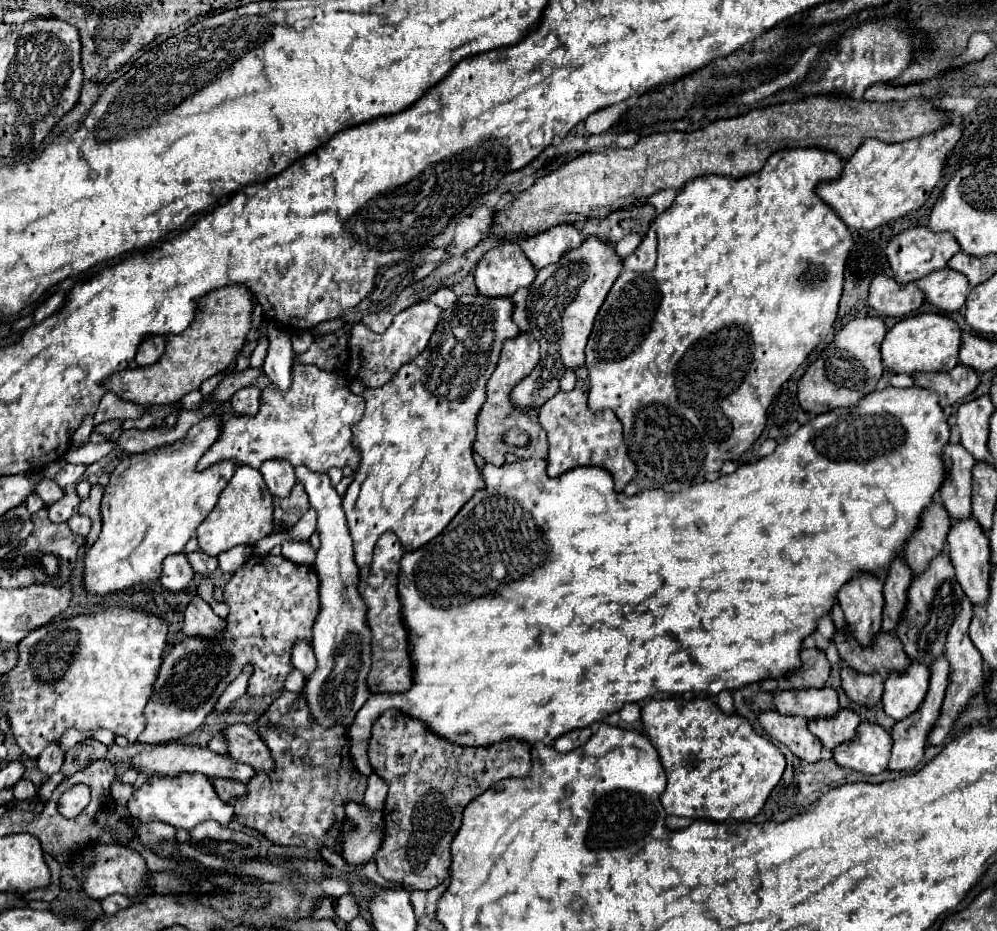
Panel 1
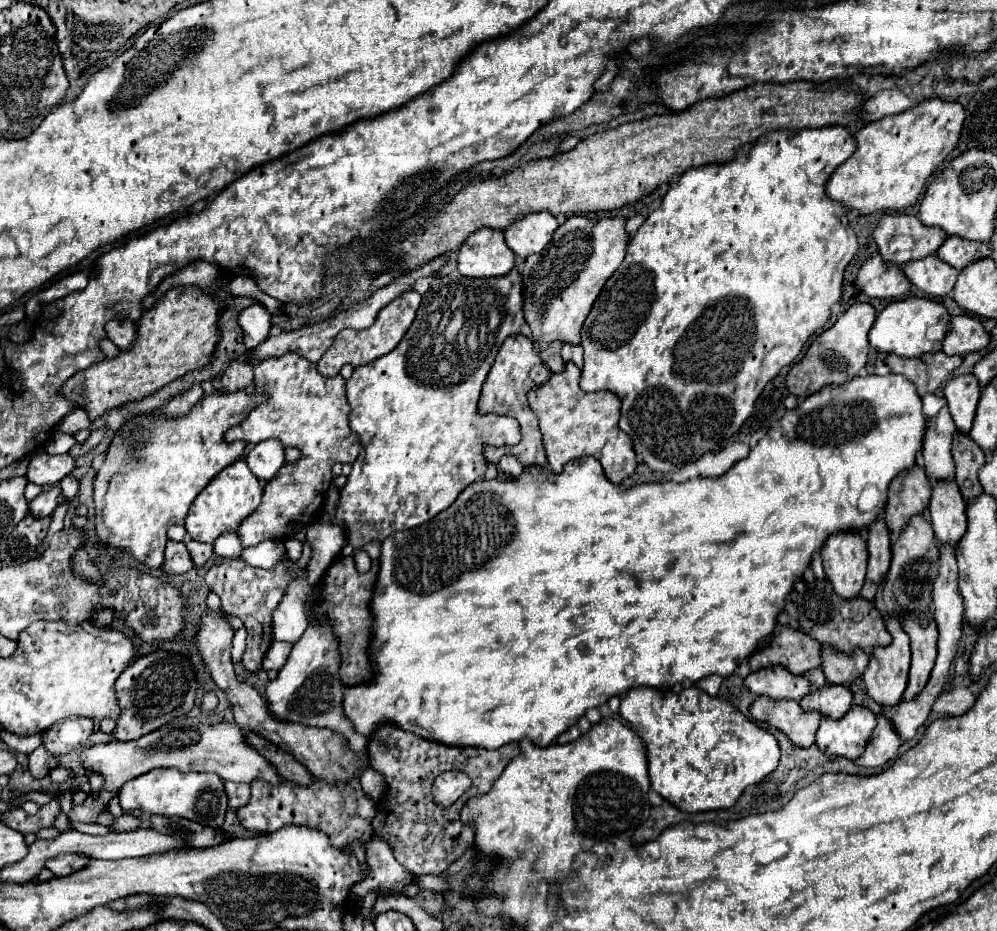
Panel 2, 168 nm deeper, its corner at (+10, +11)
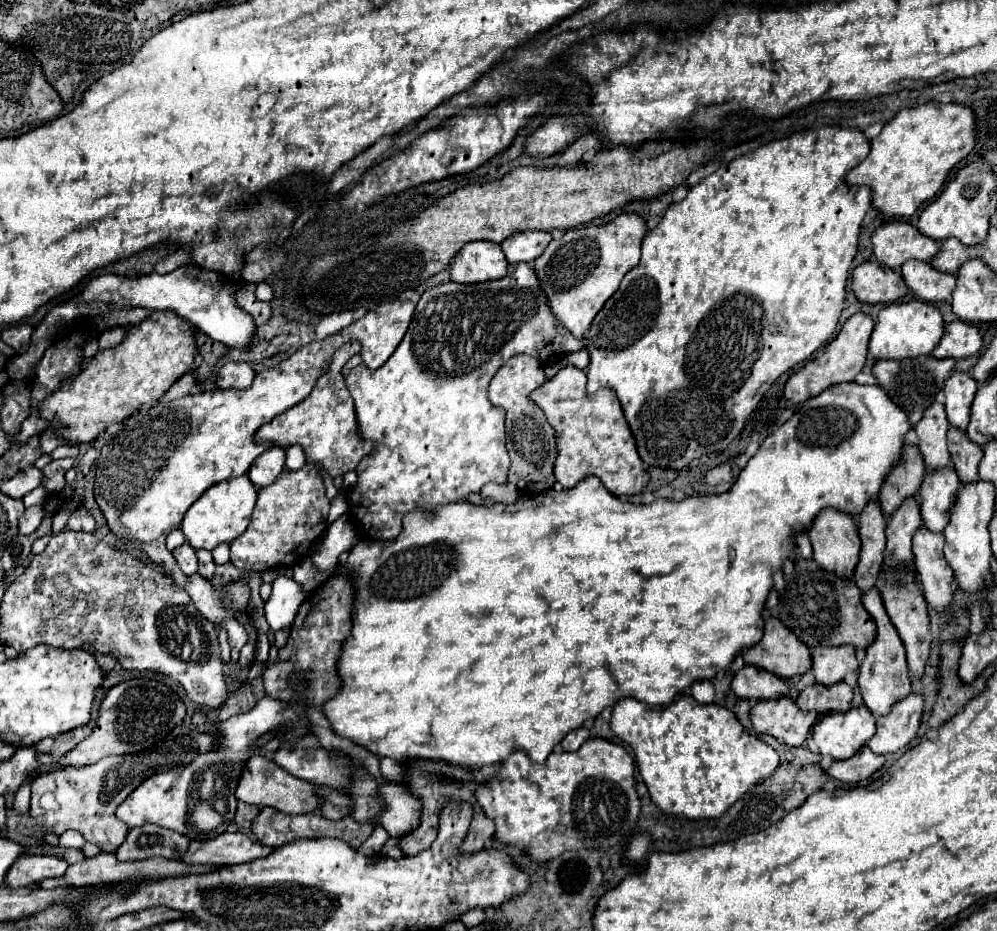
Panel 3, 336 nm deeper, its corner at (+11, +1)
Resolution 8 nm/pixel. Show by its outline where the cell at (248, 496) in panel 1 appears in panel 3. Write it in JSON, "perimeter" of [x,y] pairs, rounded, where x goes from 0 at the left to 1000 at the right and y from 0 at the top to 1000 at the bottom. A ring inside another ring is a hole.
{"perimeter":[[[248,509],[242,513],[232,513],[230,518],[216,520],[190,546],[190,550],[186,552],[186,556],[182,561],[182,569],[188,578],[188,582],[196,591],[200,591],[200,589],[214,591],[216,586],[220,586],[224,582],[236,580],[238,576],[242,576],[248,569],[252,550],[256,546],[256,537],[258,537],[258,526]]]}

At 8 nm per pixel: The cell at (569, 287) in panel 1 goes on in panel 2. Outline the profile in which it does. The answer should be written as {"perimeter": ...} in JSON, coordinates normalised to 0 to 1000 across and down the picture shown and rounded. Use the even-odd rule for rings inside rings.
{"perimeter":[[[572,232],[554,253],[552,266],[540,275],[530,275],[520,288],[524,296],[524,314],[526,314],[526,344],[532,352],[532,363],[540,376],[552,372],[554,367],[564,369],[582,369],[582,352],[600,320],[608,301],[616,294],[616,290],[624,284],[630,262],[630,251],[626,247],[626,234],[588,234],[588,232]]]}

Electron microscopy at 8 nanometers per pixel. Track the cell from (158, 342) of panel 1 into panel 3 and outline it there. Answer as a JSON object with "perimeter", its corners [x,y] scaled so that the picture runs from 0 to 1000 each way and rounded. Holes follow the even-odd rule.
{"perimeter":[[[113,350],[113,352],[107,352],[101,361],[99,361],[99,374],[101,376],[107,376],[107,374],[113,374],[117,372],[121,365],[125,363],[125,354],[121,350]]]}

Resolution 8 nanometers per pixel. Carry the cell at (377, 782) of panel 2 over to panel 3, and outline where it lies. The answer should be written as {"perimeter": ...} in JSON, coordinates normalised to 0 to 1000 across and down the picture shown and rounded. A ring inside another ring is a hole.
{"perimeter":[[[386,842],[380,846],[382,855],[388,861],[386,874],[382,874],[382,887],[390,894],[390,898],[406,898],[420,887],[422,879],[422,861],[408,849],[404,842]]]}

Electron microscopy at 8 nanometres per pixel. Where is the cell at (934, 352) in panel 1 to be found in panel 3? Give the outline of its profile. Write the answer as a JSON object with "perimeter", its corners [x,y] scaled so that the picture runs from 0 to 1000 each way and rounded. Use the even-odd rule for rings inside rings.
{"perimeter":[[[914,322],[906,327],[892,327],[882,335],[878,354],[872,365],[872,378],[880,387],[906,387],[918,382],[932,382],[946,361],[944,335],[924,322]]]}

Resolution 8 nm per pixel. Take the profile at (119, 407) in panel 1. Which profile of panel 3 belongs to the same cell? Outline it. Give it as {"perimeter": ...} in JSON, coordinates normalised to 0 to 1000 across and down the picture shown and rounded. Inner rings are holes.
{"perimeter":[[[45,462],[41,466],[41,485],[45,485],[45,488],[51,488],[57,479],[63,479],[63,477],[67,477],[67,475],[63,475],[61,470],[57,470],[53,462]]]}

